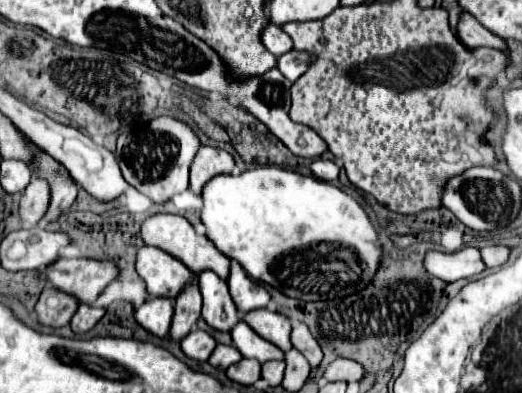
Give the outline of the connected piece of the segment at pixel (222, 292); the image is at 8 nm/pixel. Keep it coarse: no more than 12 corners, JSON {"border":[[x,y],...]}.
{"border":[[201,272],[203,320],[219,332],[239,322],[227,282]]}

